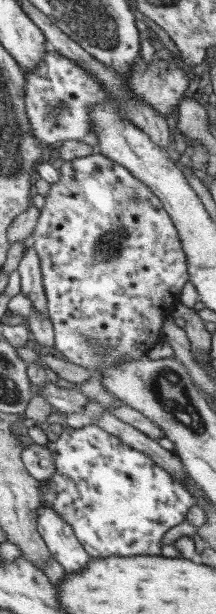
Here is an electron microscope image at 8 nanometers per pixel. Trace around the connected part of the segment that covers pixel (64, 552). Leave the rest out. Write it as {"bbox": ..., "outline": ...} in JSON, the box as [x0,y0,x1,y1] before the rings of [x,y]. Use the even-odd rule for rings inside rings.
{"bbox":[38,500,92,574],"outline":[[[42,500],[38,523],[38,531],[66,573],[77,574],[87,569],[92,556],[75,534],[74,527],[53,506],[49,506],[47,500]]]}

